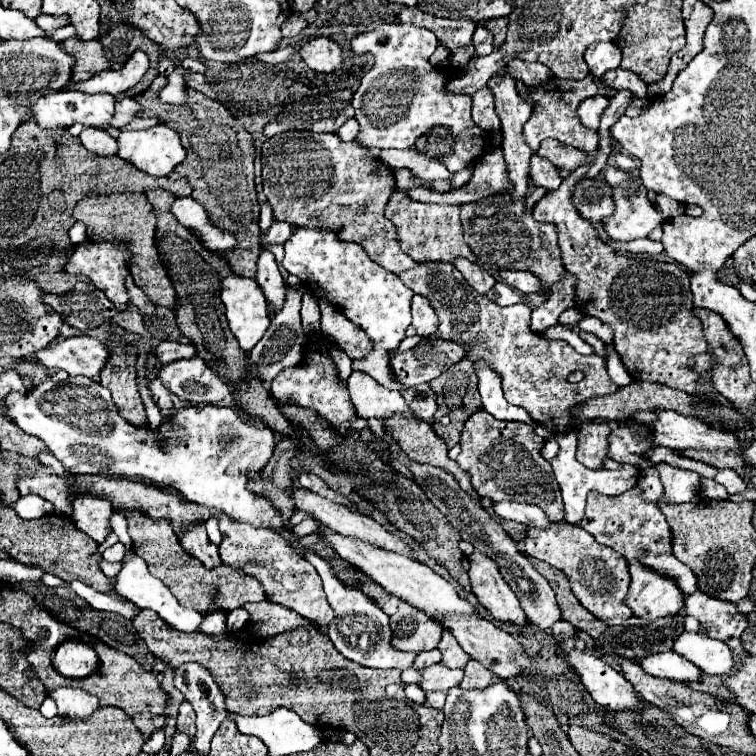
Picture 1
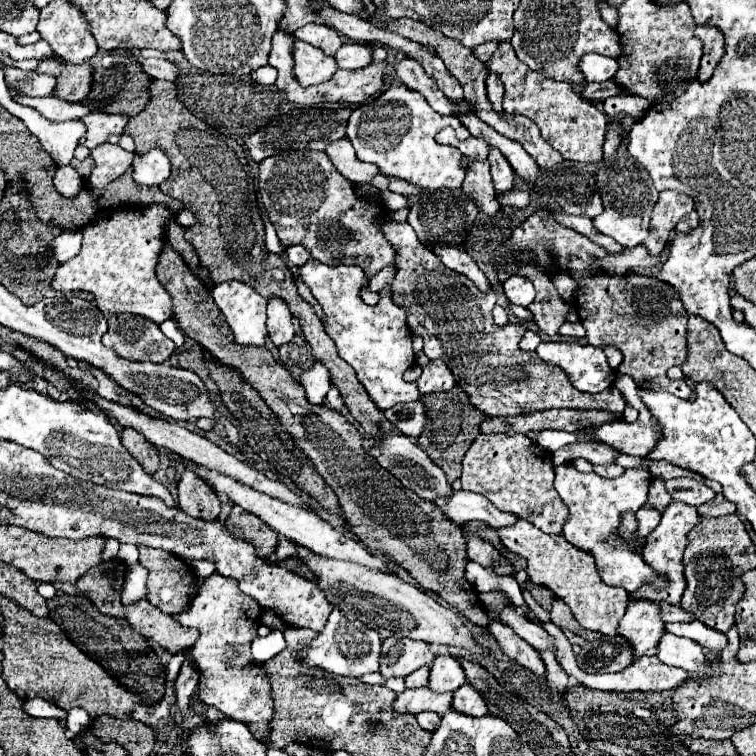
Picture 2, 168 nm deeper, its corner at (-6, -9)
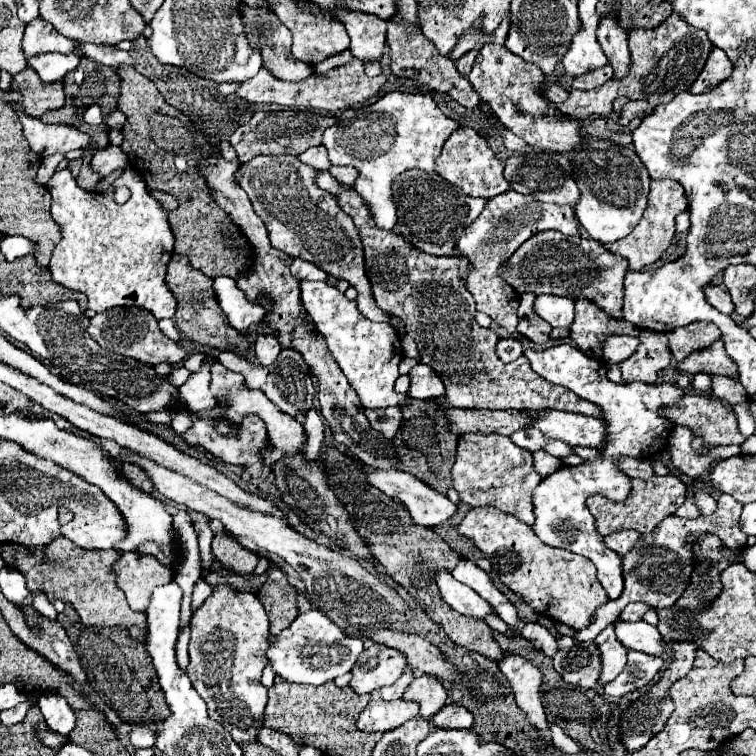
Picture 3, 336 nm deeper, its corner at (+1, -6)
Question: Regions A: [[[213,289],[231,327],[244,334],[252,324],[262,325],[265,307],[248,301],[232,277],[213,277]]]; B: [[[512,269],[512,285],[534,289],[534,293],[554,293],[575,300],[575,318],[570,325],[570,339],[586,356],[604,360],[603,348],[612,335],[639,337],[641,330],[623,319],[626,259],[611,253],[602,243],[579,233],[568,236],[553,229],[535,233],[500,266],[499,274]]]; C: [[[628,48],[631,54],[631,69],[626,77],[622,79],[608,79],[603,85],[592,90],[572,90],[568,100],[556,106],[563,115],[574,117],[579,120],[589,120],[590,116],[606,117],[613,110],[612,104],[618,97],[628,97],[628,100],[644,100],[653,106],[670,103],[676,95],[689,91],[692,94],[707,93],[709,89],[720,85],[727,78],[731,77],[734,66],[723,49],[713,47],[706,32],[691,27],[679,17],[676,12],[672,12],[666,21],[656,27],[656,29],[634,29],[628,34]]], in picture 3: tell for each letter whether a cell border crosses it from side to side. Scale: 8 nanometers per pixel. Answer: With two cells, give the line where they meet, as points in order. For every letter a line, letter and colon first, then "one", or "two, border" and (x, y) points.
A: one
B: two, border (575, 300), (578, 298), (590, 300), (609, 316), (623, 319)
C: two, border (713, 47), (703, 67), (689, 86), (689, 90)

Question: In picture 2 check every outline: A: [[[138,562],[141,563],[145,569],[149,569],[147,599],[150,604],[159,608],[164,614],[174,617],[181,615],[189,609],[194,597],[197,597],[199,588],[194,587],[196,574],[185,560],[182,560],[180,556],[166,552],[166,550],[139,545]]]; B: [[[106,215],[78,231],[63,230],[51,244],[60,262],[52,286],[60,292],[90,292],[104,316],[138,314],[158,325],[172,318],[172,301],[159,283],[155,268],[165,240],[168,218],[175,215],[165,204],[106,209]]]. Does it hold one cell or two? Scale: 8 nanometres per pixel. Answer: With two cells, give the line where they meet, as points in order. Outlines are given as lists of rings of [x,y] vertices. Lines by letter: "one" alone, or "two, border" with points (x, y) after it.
A: one
B: two, border (82, 228), (80, 249), (74, 256), (60, 264)

